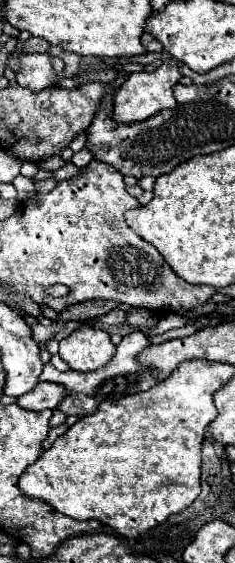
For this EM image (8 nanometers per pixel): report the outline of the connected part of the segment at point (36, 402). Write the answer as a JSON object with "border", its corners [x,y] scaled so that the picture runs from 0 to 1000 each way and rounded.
{"border":[[[170,679],[145,693],[77,707],[77,721],[111,728],[230,728],[247,714],[272,707],[272,693],[247,682],[221,679]]]}

